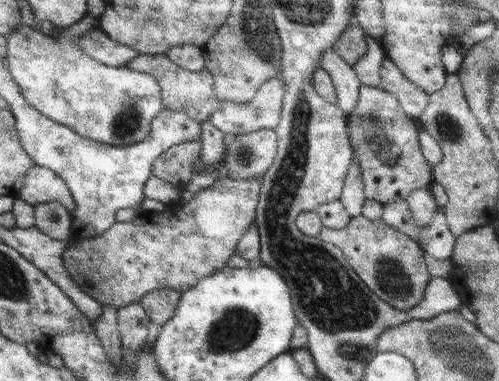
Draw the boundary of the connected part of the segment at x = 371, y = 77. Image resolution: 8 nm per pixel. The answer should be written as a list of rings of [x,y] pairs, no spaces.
[[[365,34],[366,51],[361,55],[352,69],[356,72],[357,78],[362,85],[376,86],[380,83],[380,66],[385,60],[386,54],[379,43],[375,42],[371,36]]]

